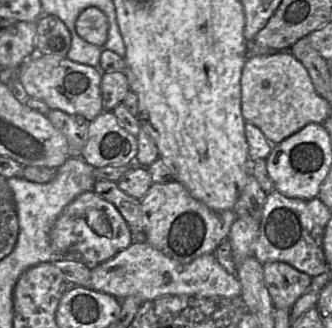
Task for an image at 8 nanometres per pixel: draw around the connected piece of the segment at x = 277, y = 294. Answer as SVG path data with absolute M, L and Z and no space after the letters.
M284 262L262 264L265 286L275 309L290 310L310 289L312 277Z

